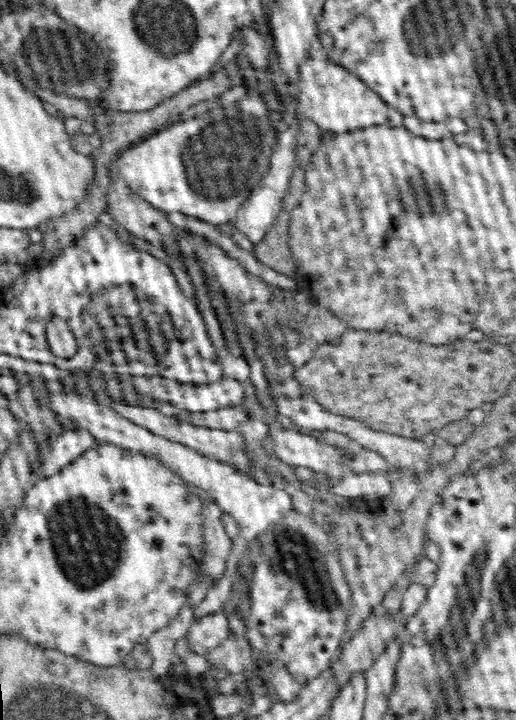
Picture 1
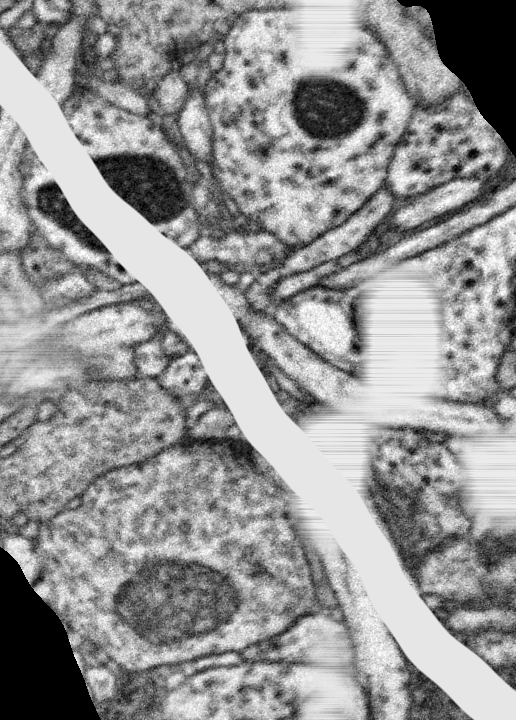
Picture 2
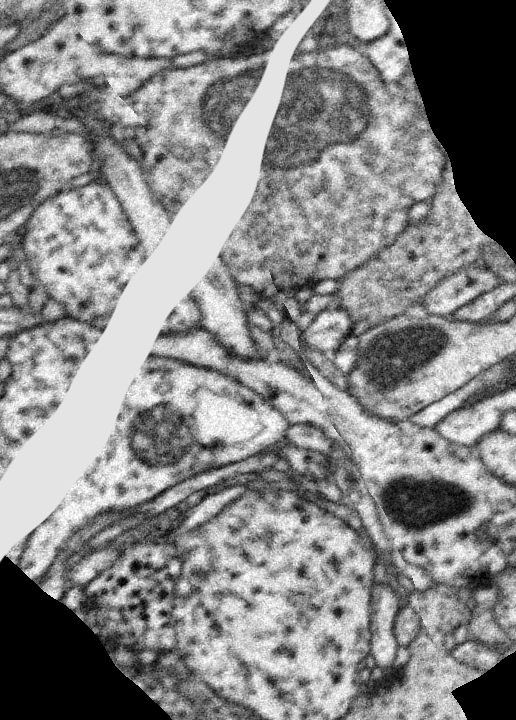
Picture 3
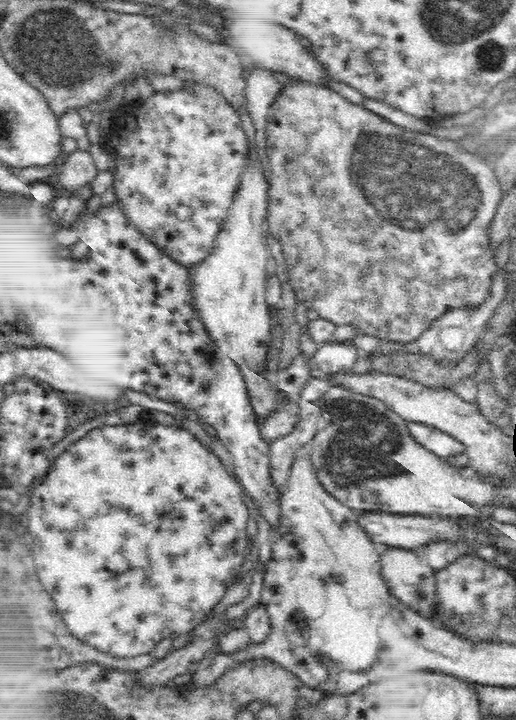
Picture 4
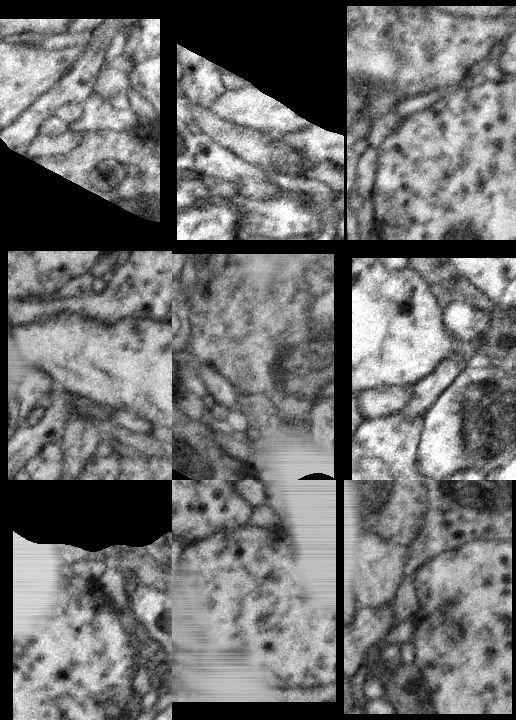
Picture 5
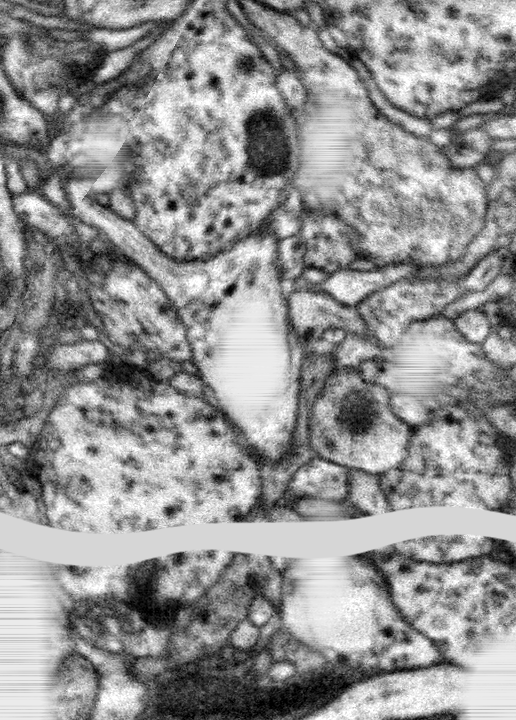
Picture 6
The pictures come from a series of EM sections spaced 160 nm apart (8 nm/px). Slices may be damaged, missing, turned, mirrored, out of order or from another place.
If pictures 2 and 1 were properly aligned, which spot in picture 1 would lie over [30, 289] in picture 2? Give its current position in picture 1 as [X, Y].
[400, 539]

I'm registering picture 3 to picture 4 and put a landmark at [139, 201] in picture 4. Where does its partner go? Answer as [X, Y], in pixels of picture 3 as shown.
[74, 307]

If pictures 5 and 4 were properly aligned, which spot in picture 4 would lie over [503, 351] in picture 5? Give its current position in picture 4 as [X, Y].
[295, 476]

